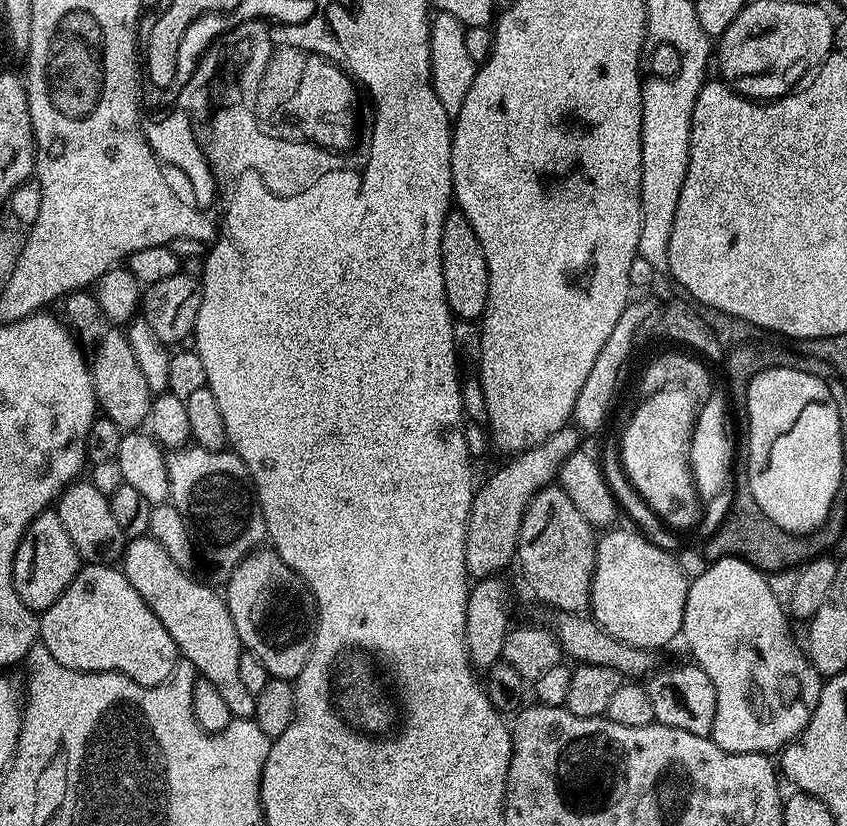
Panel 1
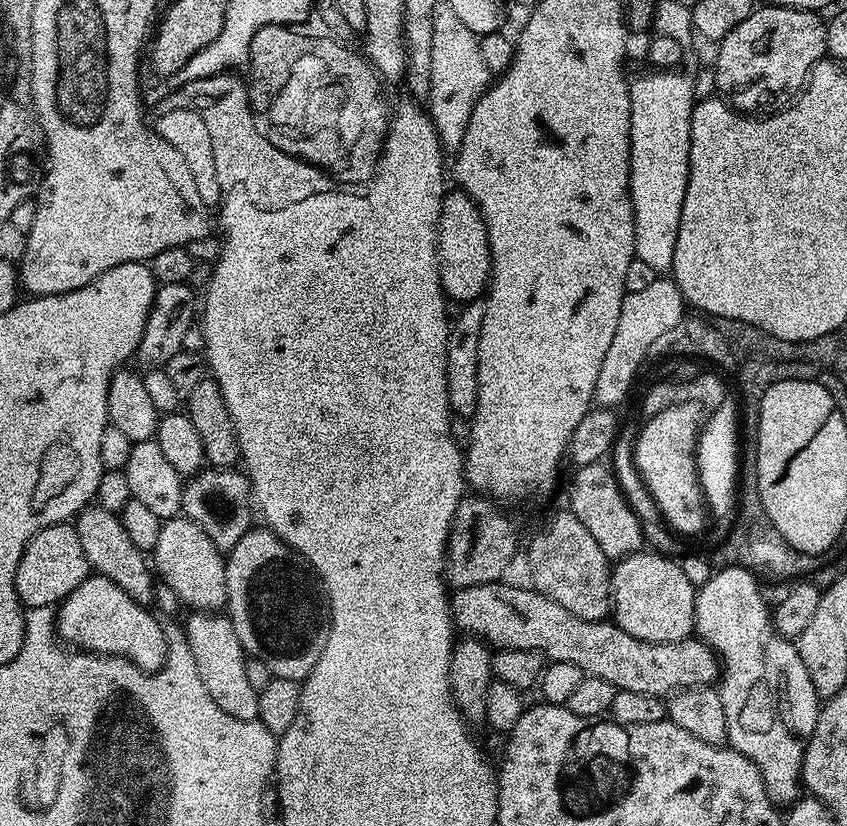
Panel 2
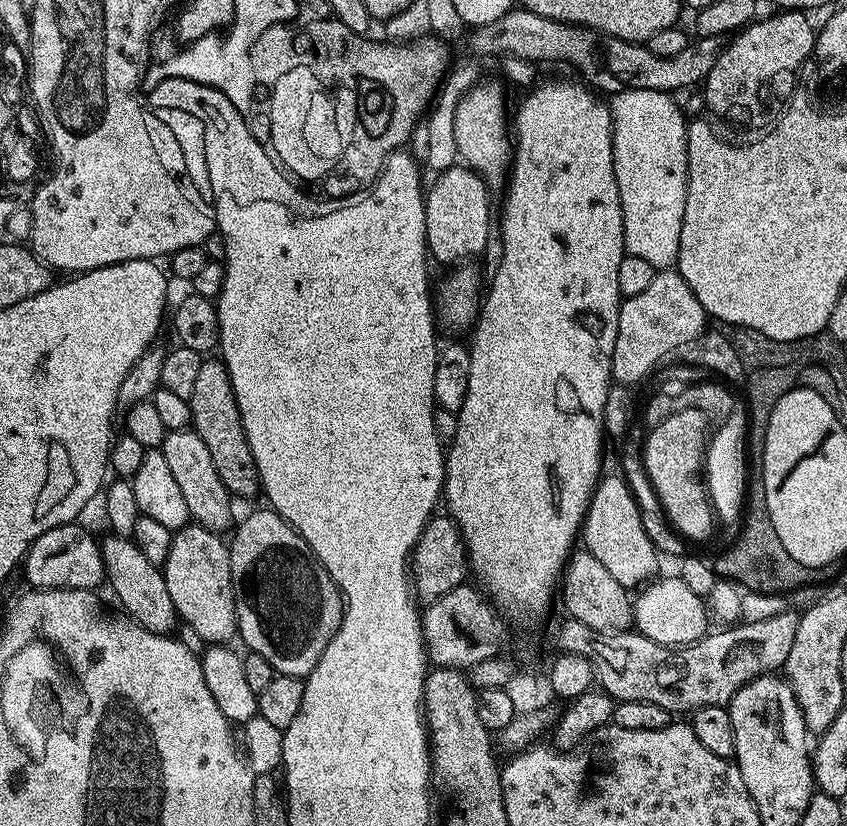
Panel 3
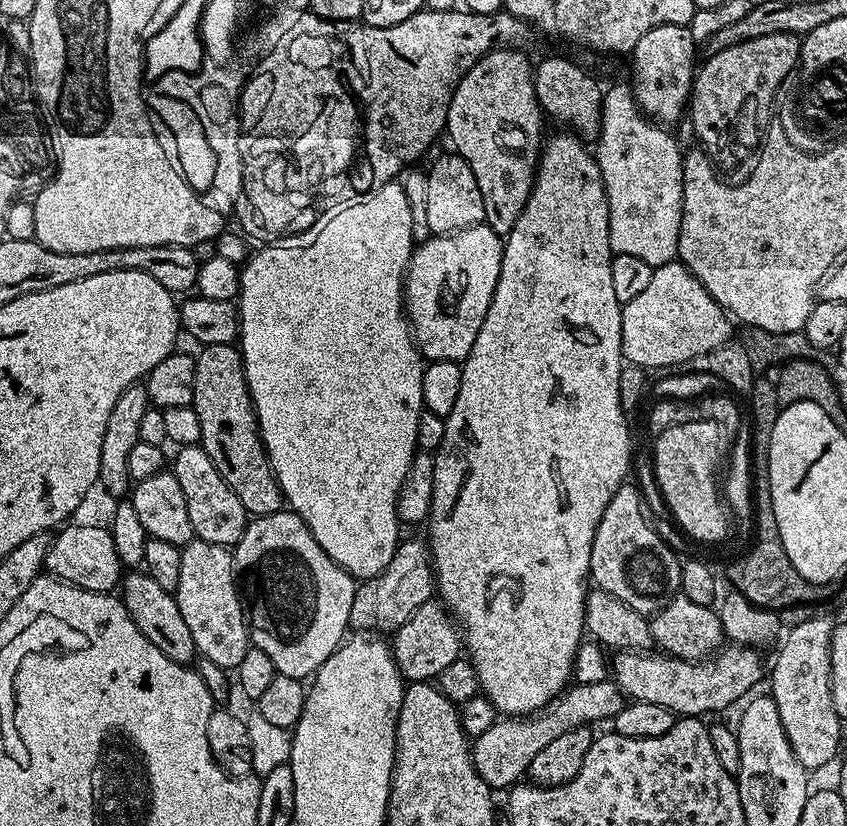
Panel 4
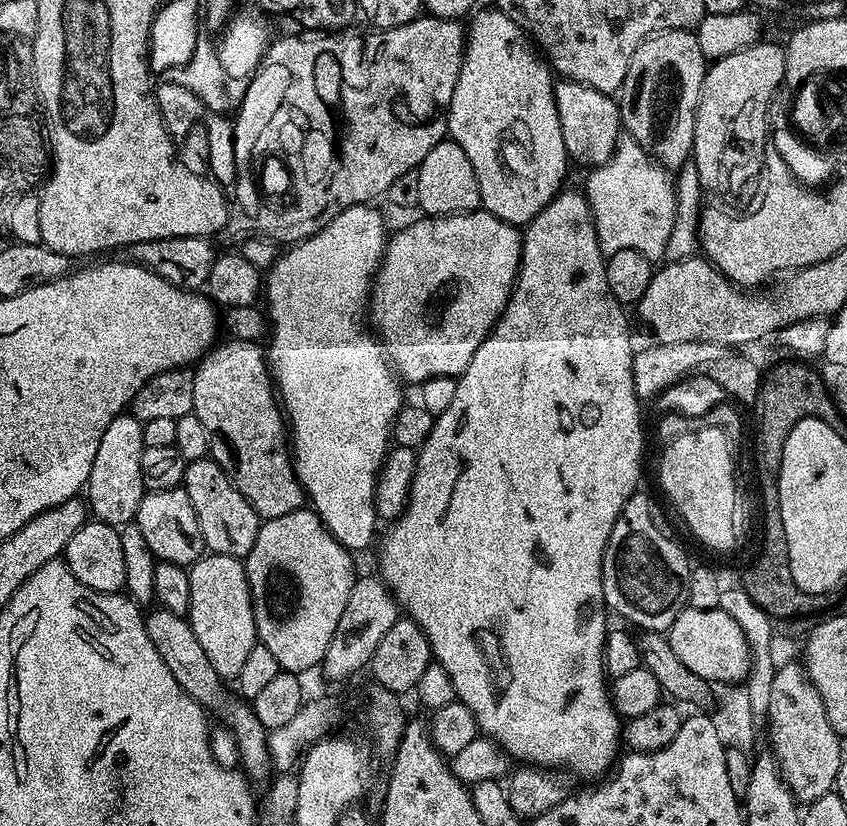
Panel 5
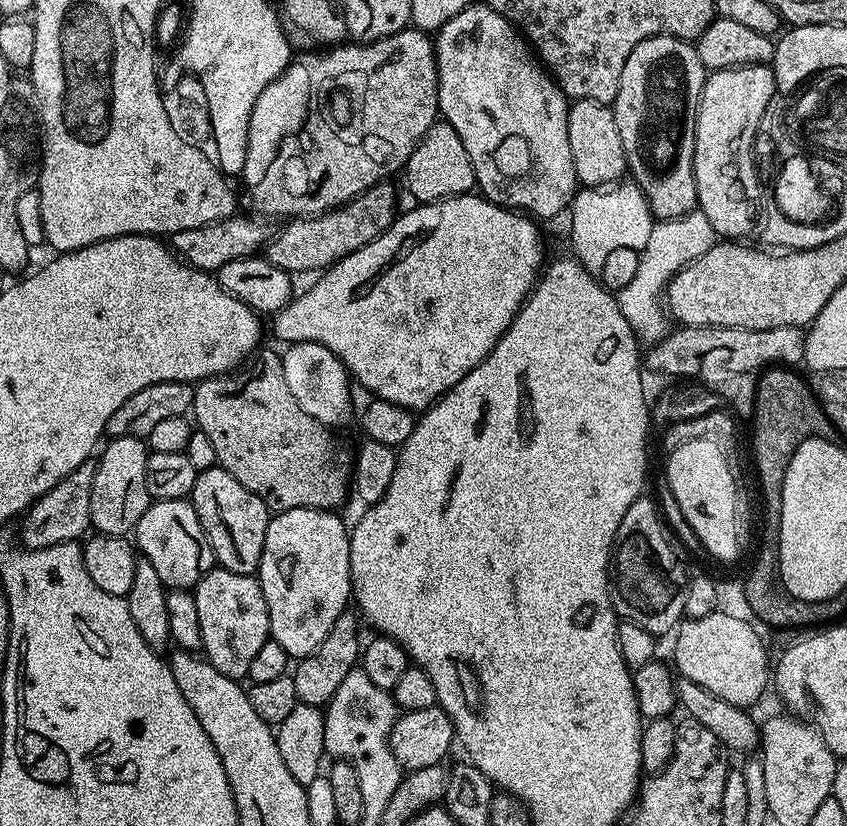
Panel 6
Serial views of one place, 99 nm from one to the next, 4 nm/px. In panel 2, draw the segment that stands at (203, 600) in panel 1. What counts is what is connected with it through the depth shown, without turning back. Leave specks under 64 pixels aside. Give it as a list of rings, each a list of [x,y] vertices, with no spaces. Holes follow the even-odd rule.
[[[194,612],[190,615],[192,616],[187,622],[184,622],[187,644],[190,646],[194,664],[206,690],[214,702],[218,703],[218,706],[230,717],[242,721],[256,719],[257,693],[247,679],[245,662],[248,658],[231,620],[225,615],[214,612]]]

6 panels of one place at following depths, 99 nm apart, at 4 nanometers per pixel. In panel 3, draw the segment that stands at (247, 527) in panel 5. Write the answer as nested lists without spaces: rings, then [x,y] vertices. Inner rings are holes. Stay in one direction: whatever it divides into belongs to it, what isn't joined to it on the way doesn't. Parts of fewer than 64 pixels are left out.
[[[183,428],[165,435],[162,450],[166,454],[166,463],[171,476],[176,479],[183,496],[186,497],[189,517],[202,527],[209,528],[211,532],[227,533],[234,524],[234,519],[232,520],[234,497],[226,490],[218,470],[214,470],[214,461],[210,459],[210,450],[206,442],[198,438],[196,431]]]

